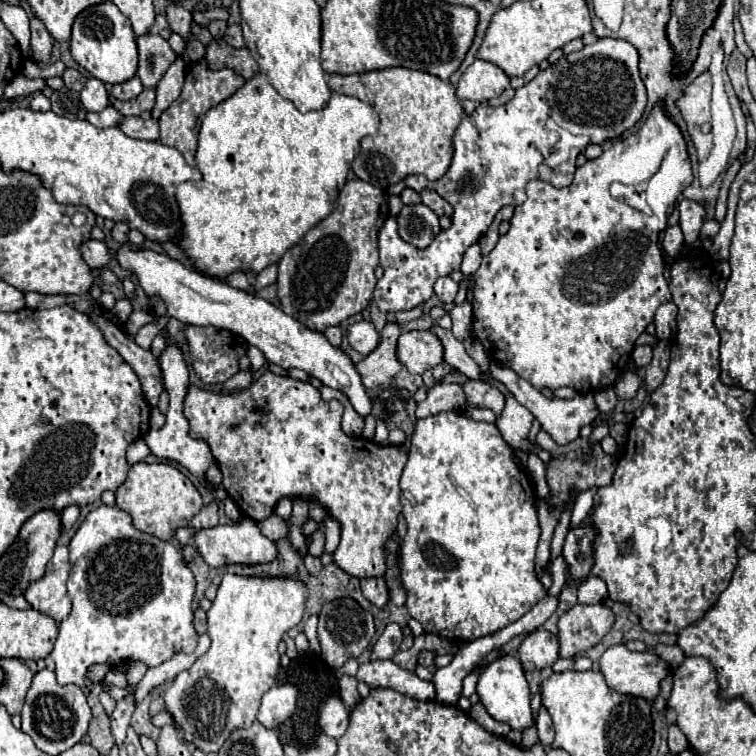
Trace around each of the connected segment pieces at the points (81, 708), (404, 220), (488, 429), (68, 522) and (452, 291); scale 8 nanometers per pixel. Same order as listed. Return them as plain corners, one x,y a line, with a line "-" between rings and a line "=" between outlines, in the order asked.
42,669
34,675
22,709
22,731
34,739
38,749
48,755
60,755
62,751
74,747
82,739
82,729
88,729
90,719
92,713
86,703
86,695
78,685
60,687
50,669
=
424,203
404,205
398,215
398,233
404,241
416,247
428,247
440,233
438,215
=
446,411
446,413
438,413
432,417
420,419
416,423
416,429
412,435
412,447
410,447
408,463
406,463
402,479
400,479
400,489
402,489
402,501
400,501
402,513
408,523
408,533
402,541
402,583
404,583
404,589
408,595
406,607
408,607
410,615
422,623
426,633
436,633
446,639
474,641
478,637
490,635
490,633
506,627
508,623
520,619
542,597
546,597
546,589
534,571
536,543
540,537
540,527
538,527
538,519
536,519
536,501
534,501
536,495
532,491
532,485
530,485
526,473
516,465
510,445
502,439
502,435
494,423
472,421
458,411
=
68,507
66,511
62,511
60,513
60,521
62,521
62,531
68,531
74,523
76,523
76,519
78,519
78,515
80,515
80,509
78,507
=
438,277
434,283
434,293
444,305
452,305
454,297
458,293
458,283
452,281
450,277

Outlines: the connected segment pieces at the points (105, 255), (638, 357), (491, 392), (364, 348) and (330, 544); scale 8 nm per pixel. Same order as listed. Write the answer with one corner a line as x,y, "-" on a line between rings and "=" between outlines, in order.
88,239
82,243
80,247
82,259
92,267
92,269
102,269
104,265
108,265
110,261
110,253
104,241
96,241
96,239
=
640,345
634,349
634,361
636,361
636,367
646,367
650,361
652,361
652,347
650,345
=
468,379
462,385
462,389
464,389
468,405
492,409
498,417
500,416
505,406
505,398
497,387
484,381
=
358,321
358,323
352,323
348,329
346,329
346,335
348,335
348,341
350,341
350,347
356,349
358,353
362,355
368,355
370,351
376,349
376,343
378,343
378,331
374,329
374,325
370,321
=
326,515
324,527
326,527
324,529
324,533
326,533
326,551
334,553
336,547
338,547
338,543
340,543
340,525
338,525
338,521
334,517

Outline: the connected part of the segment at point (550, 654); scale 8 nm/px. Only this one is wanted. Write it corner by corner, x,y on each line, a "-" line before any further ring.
536,629
524,637
518,647
518,655
524,671
552,667
558,659
558,639
544,629

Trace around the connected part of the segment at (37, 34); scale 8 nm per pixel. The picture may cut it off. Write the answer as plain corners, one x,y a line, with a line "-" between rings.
30,19
30,31
32,31
32,39
30,39
30,47
32,47
32,61
34,63
48,63
50,55
52,55
52,37
48,35
44,23
40,23
40,19

